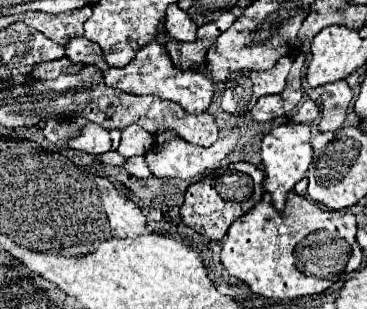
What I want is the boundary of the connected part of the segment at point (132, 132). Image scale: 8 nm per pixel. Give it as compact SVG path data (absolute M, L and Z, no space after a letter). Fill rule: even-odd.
M132 124L122 130L122 142L118 146L118 152L124 158L142 156L152 148L152 144L154 144L154 134L148 134L142 126Z

